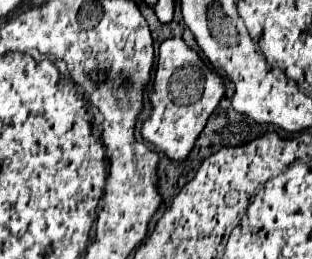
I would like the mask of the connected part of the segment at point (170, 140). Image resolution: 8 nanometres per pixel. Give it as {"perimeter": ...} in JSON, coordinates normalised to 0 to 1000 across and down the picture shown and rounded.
{"perimeter":[[[542,147],[510,178],[503,263],[490,293],[490,347],[478,363],[484,440],[471,471],[452,479],[452,525],[465,548],[490,556],[497,579],[516,579],[548,625],[587,625],[606,610],[625,541],[657,494],[670,448],[702,409],[721,371],[715,301],[670,270],[651,224],[612,193],[580,147]]]}

